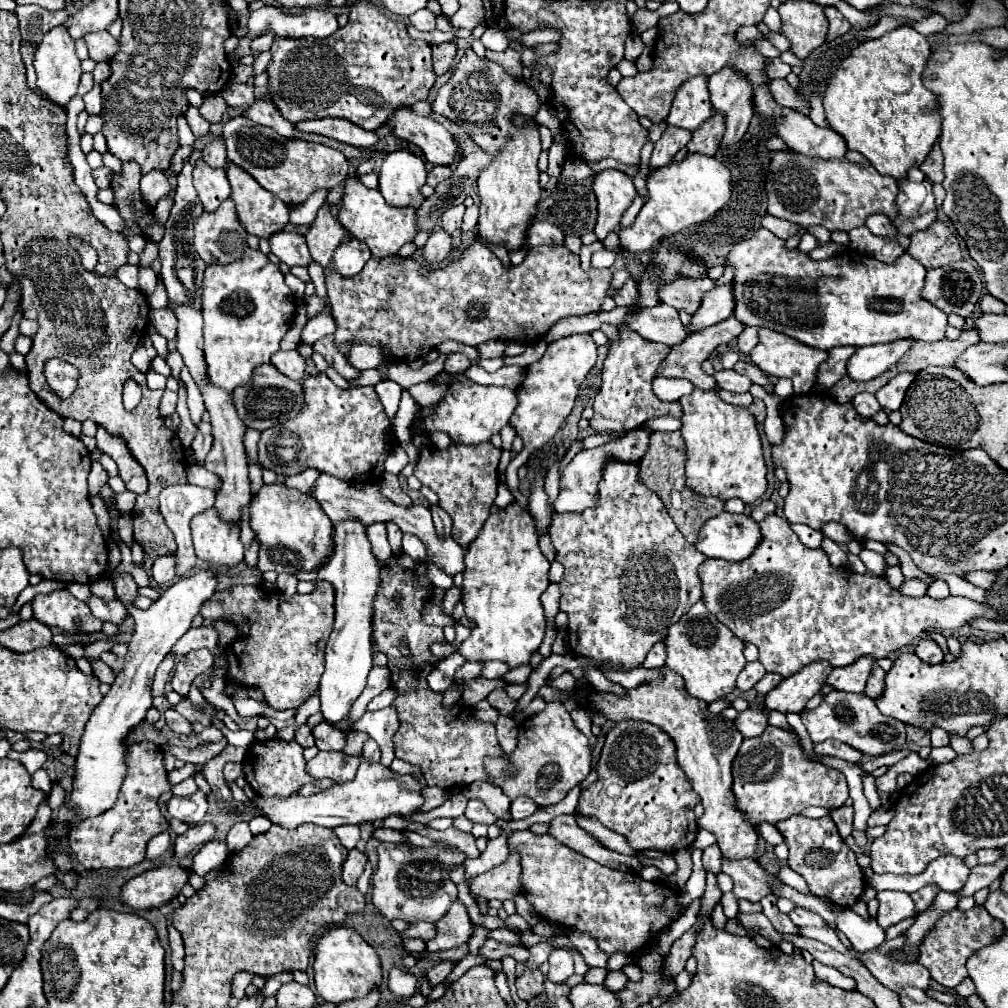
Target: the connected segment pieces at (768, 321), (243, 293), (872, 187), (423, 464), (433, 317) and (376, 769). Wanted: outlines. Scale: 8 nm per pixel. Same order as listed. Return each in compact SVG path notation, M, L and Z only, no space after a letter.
M759 228L751 238L741 240L731 248L731 252L725 258L725 266L733 268L733 296L735 296L733 314L743 326L769 328L787 334L811 348L819 350L829 350L833 346L859 348L869 344L885 344L899 338L933 342L945 336L947 314L921 296L927 270L907 252L897 260L897 264L885 264L867 254L857 254L853 250L817 262L799 248L789 250L781 238L777 238L765 228Z
M247 250L247 256L231 264L209 264L203 278L203 296L201 312L205 318L203 338L205 338L205 364L207 364L207 382L215 388L221 388L233 394L235 388L249 384L253 380L253 370L271 360L279 350L279 342L289 330L295 316L293 292L287 288L279 266L275 266L261 250Z
M775 152L765 182L769 214L789 220L801 228L821 224L827 230L843 230L863 226L867 216L885 214L895 220L899 186L891 176L881 176L873 166L863 168L849 160L811 160L797 152Z
M491 442L477 446L449 446L445 452L437 450L435 446L425 446L419 452L415 476L439 496L439 506L453 520L451 538L461 546L467 546L477 538L479 530L483 528L489 516L489 508L493 506L499 486L497 480L499 458L501 450L497 450Z
M475 240L461 256L451 260L445 266L429 268L421 260L401 258L399 254L387 258L371 258L363 272L355 278L341 278L333 272L325 272L327 292L331 300L331 314L335 318L337 330L333 334L335 346L343 356L349 354L349 346L353 342L363 342L381 350L385 360L395 362L413 362L419 356L435 350L445 340L455 340L461 344L477 346L481 342L499 338L499 340L515 340L533 344L539 340L543 332L547 332L549 324L573 314L587 314L599 310L603 300L607 298L607 290L611 288L613 272L609 268L581 268L581 260L577 254L567 248L529 248L525 260L519 266L505 268L499 258L481 242Z
M361 758L357 776L351 782L331 786L329 790L323 790L311 798L303 796L289 796L283 800L267 800L257 798L251 800L251 806L245 812L257 814L255 806L259 806L259 814L271 818L271 822L281 824L285 828L297 828L303 822L311 822L325 828L335 828L341 824L361 824L361 822L373 822L387 816L413 816L419 812L419 808L425 804L423 798L423 786L417 776L413 774L397 774L391 768L385 768L383 764L367 764Z

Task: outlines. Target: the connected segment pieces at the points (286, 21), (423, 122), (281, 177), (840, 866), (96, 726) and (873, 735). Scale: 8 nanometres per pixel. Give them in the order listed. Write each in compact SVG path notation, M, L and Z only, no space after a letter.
M263 6L255 12L251 12L249 18L249 34L239 40L237 48L229 54L229 60L235 56L245 56L249 50L249 42L257 36L271 34L275 38L329 38L339 26L337 18L333 12L323 10L323 8L311 8L299 16L293 14L283 14L281 8L277 6Z
M409 106L397 108L391 120L393 120L391 132L401 140L419 146L427 162L431 162L433 166L437 164L449 166L455 160L457 144L453 140L453 134L447 132L437 120L419 116Z
M243 116L231 118L223 126L223 136L227 140L229 162L249 172L265 190L281 198L287 206L305 202L317 190L331 190L339 186L349 174L349 162L341 152L299 138L283 138L273 128L259 126Z
M791 816L775 826L783 834L783 842L789 848L789 868L799 872L807 880L811 894L829 898L837 906L853 906L859 900L865 886L863 872L857 864L855 852L839 836L831 816L823 816L817 820Z
M197 570L191 576L179 578L171 588L167 588L157 602L151 604L147 610L139 610L135 606L129 606L129 614L135 620L135 632L129 642L129 652L125 656L123 670L117 674L111 690L99 706L93 710L85 734L81 738L77 764L75 764L75 780L73 780L73 792L69 800L61 806L57 824L53 826L55 840L61 838L61 826L69 824L73 820L81 820L85 816L97 816L105 810L109 810L119 794L123 776L125 776L125 746L123 740L131 728L135 728L143 718L145 712L151 708L151 684L153 674L161 660L169 654L171 646L191 628L191 622L197 614L201 614L203 604L217 592L217 572Z
M841 690L829 692L821 702L821 706L817 706L815 710L803 710L801 720L813 742L825 742L833 738L853 746L865 756L883 756L883 754L901 750L907 742L905 724L901 720L881 714L875 700L865 694L849 694Z

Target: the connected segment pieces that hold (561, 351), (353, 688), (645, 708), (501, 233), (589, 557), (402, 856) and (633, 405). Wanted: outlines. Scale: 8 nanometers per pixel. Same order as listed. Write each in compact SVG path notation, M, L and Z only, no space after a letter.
M567 336L561 340L555 340L547 346L543 358L531 366L525 368L525 380L517 388L517 408L509 420L509 424L517 430L517 436L523 440L523 449L518 453L506 469L506 484L512 490L519 487L518 469L527 463L535 450L539 450L543 444L547 444L563 420L569 416L573 402L577 398L579 386L583 384L589 370L595 366L597 358L597 346L593 338L587 336Z
M345 518L333 524L335 550L331 560L321 570L298 572L301 581L327 580L335 588L335 628L325 648L325 672L319 684L321 712L327 722L339 724L351 710L351 704L365 688L367 674L373 666L373 602L379 588L381 566L373 554L367 526L359 518Z
M663 668L663 672L665 672L663 680L629 690L625 698L617 698L615 694L607 694L607 692L581 688L577 692L577 702L589 704L591 700L593 710L603 712L611 722L621 722L621 720L651 722L663 732L667 732L675 740L679 766L683 768L683 772L693 784L693 790L699 794L703 802L705 812L699 818L699 828L711 832L717 838L717 844L727 860L739 860L739 858L755 860L759 834L755 826L747 820L747 814L735 806L733 774L731 774L731 762L737 756L743 736L735 730L731 720L725 720L721 716L711 716L707 712L707 704L699 698L693 698L685 690L685 682L679 674L671 672L669 668Z
M477 60L471 64L473 72L453 72L451 80L439 88L433 102L433 110L457 122L481 148L487 152L503 150L491 164L479 174L479 198L481 220L479 236L487 246L503 246L509 252L527 248L527 230L537 216L537 204L541 198L537 160L541 154L539 132L519 132L511 124L511 112L523 112L523 116L535 116L539 108L537 94L517 78L511 78L501 66Z
M623 462L607 464L603 480L599 482L599 494L601 494L599 496L599 506L595 510L587 510L583 514L553 514L553 520L551 520L551 526L549 526L551 540L553 540L553 546L557 550L557 558L555 560L559 560L565 566L565 576L559 582L559 588L561 588L561 610L567 612L567 616L569 616L569 646L571 646L571 650L577 656L599 662L599 666L595 666L595 668L601 670L601 672L607 672L607 670L627 672L627 670L633 670L633 668L641 666L645 656L647 656L647 652L651 650L651 646L655 642L665 640L667 628L677 618L681 618L685 612L689 612L689 608L695 602L699 602L703 598L703 592L701 592L703 584L701 584L701 578L699 578L699 572L697 572L699 564L705 560L703 552L699 552L693 544L689 544L683 538L683 534L679 532L677 524L671 520L669 512L665 510L665 504L661 502L661 498L655 492L651 492L649 488L645 488L643 484L639 484L637 474L639 474L639 466L637 464L623 464Z
M381 842L379 848L379 868L371 878L371 900L389 920L401 918L405 922L437 922L441 920L451 904L457 900L457 886L451 880L451 870L463 866L467 854L455 846L447 848L423 848L409 844Z
M623 332L619 342L611 342L609 354L603 366L603 382L599 394L593 398L593 418L589 426L595 434L611 434L611 432L625 432L631 428L643 426L645 420L653 416L673 416L681 418L681 404L679 402L663 402L651 390L651 380L655 378L657 366L667 356L669 348L665 344L655 344L635 336L635 332Z

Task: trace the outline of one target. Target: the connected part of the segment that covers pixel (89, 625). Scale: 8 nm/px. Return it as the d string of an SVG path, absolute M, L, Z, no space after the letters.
M57 590L47 596L39 594L31 604L35 620L51 628L59 628L67 636L101 632L103 622L91 614L85 602L71 596L69 590Z

